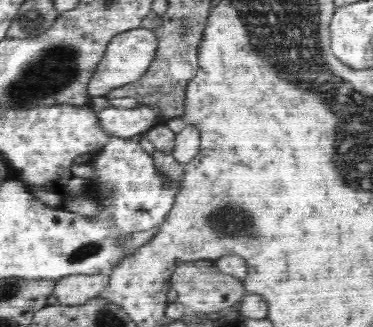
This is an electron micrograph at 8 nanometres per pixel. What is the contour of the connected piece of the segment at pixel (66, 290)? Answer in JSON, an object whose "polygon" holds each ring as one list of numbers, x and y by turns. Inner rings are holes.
{"polygon":[[109,272,68,275,56,282,54,296,62,305,82,305,97,298,109,285]]}

